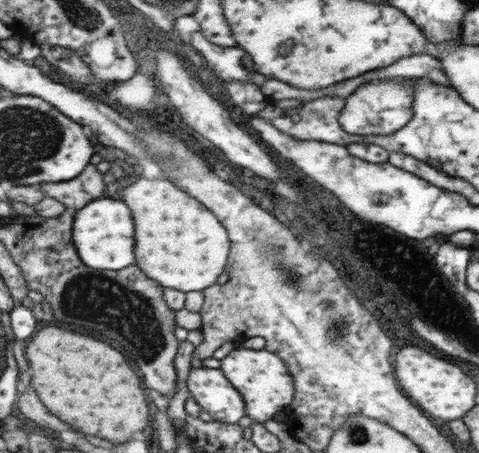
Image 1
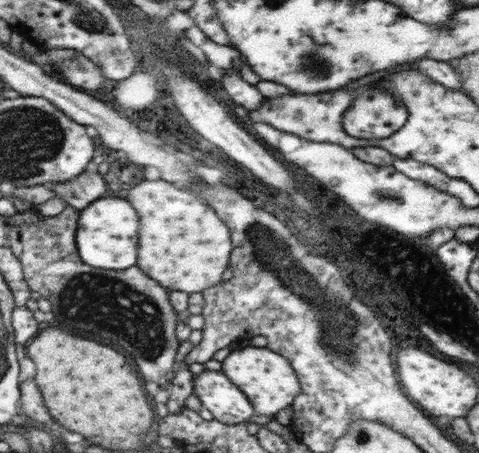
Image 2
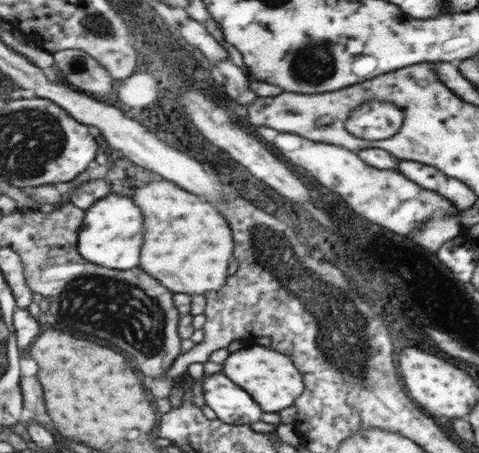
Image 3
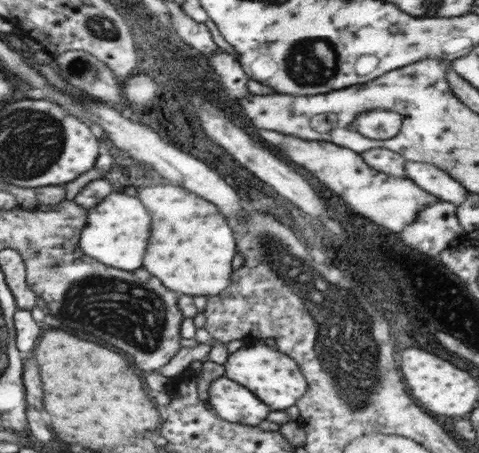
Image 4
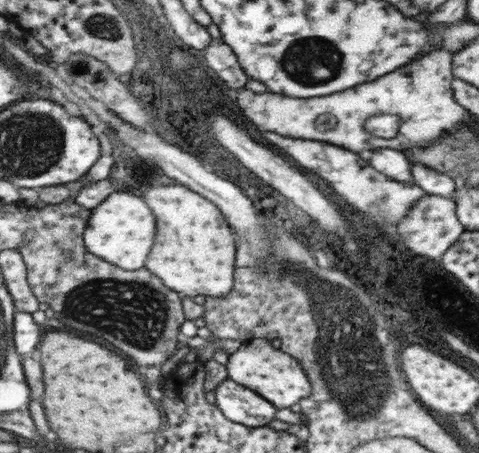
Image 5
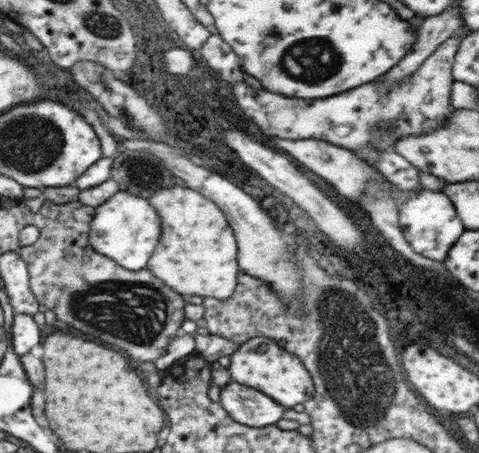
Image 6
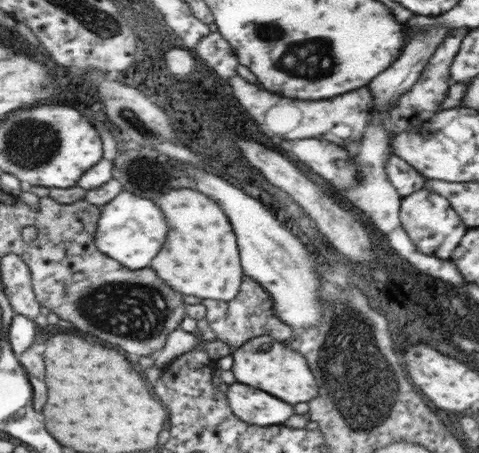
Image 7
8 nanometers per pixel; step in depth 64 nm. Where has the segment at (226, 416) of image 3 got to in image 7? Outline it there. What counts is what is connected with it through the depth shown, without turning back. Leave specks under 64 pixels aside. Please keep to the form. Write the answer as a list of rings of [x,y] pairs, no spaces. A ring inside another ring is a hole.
[[[237,382],[227,386],[227,402],[231,404],[231,412],[243,422],[267,428],[281,426],[281,422],[285,422],[295,408],[293,404],[269,396],[263,390]]]

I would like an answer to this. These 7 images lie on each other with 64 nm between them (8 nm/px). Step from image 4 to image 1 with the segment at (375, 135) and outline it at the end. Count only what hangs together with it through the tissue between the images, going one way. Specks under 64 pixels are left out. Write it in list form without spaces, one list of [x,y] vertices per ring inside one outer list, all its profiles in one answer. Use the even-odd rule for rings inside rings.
[[[369,80],[363,82],[347,100],[343,106],[343,116],[337,120],[341,128],[349,134],[357,134],[361,138],[369,134],[391,134],[399,128],[405,128],[405,124],[411,118],[411,90],[407,86],[395,82],[395,80]]]

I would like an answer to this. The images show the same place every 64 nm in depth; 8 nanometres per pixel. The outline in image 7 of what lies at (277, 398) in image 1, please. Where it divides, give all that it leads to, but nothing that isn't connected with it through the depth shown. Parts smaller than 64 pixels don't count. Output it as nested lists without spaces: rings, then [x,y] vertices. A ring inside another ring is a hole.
[[[257,336],[249,342],[245,342],[241,348],[237,348],[233,354],[233,376],[237,384],[247,384],[251,388],[263,388],[263,392],[271,392],[271,396],[285,400],[287,404],[297,402],[315,402],[317,396],[317,384],[315,378],[301,354],[295,350],[285,348],[283,342],[275,342],[271,336]]]

